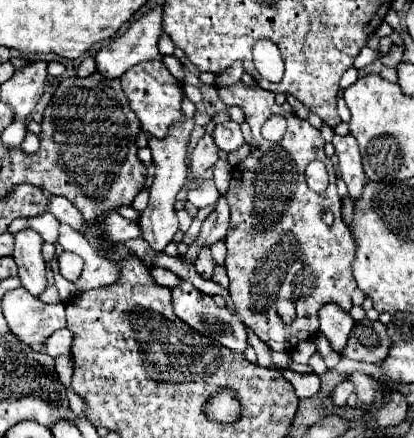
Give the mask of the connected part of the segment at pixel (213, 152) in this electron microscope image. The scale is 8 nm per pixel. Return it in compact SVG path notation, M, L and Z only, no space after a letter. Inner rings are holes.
M205 134L191 152L191 170L195 176L201 176L207 168L211 168L219 160L219 146L215 144L211 134Z

